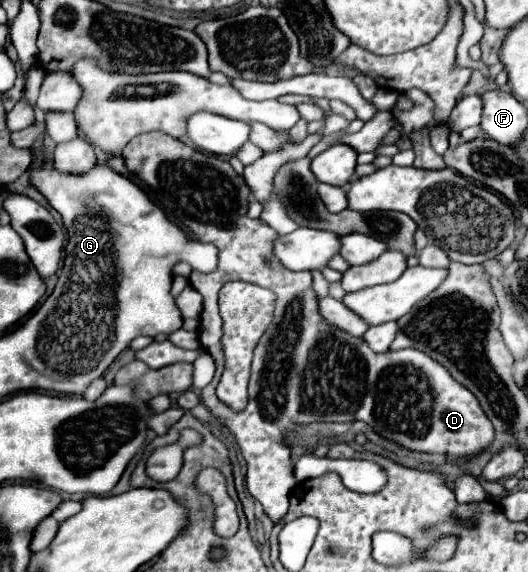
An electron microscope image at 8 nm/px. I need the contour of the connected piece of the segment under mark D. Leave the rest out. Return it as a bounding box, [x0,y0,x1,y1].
[123,132,493,522]

